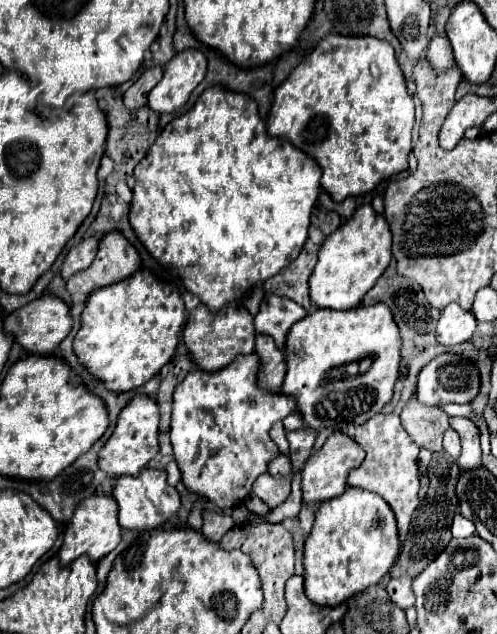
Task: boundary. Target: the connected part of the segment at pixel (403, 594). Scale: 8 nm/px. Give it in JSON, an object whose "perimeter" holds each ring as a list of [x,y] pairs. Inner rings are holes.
{"perimeter":[[[409,576],[391,578],[389,584],[387,584],[387,594],[401,610],[415,606],[415,596],[411,592],[411,578]]]}

